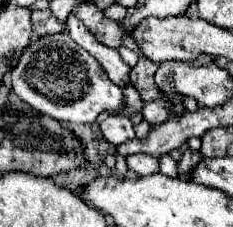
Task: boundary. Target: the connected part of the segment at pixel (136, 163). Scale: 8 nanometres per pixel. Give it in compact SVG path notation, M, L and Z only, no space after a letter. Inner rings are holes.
M131 154L127 156L127 166L139 176L149 176L159 172L159 158L151 154Z

